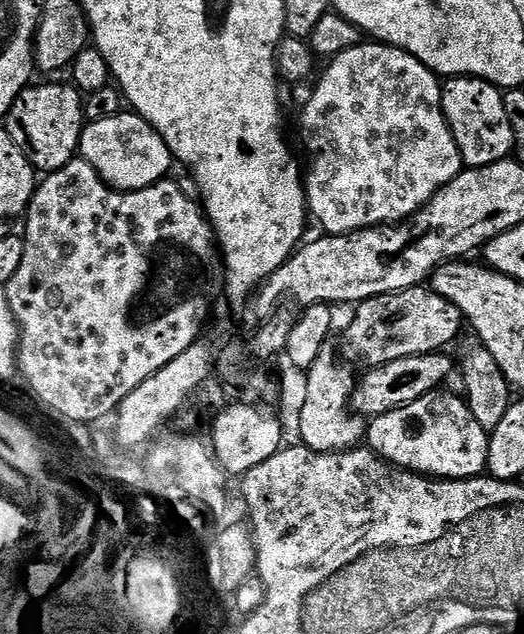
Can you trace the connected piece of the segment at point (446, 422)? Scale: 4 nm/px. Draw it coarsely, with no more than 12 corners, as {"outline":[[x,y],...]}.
{"outline":[[428,394],[372,419],[368,449],[400,469],[484,475],[489,434],[464,397]]}

